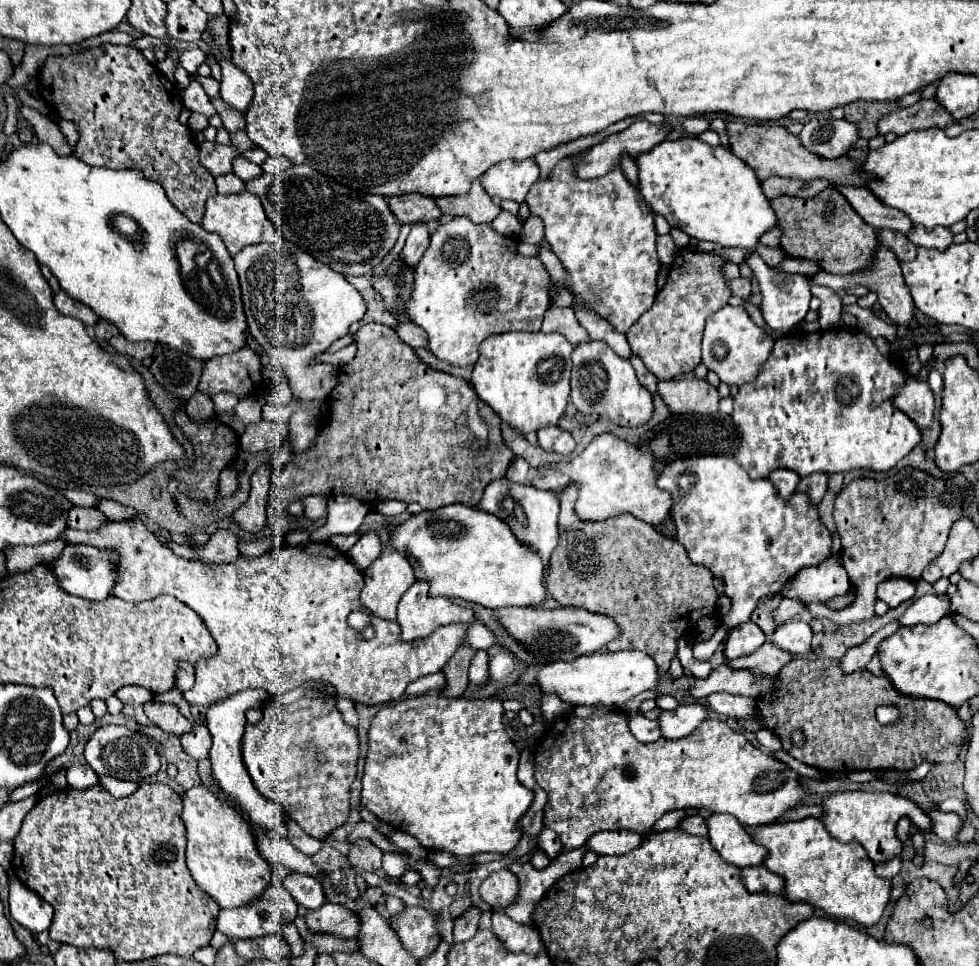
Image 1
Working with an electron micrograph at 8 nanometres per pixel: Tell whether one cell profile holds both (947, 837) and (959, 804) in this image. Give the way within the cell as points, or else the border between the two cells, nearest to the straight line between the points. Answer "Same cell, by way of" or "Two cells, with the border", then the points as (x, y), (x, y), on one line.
Two cells, with the border (938, 804), (938, 808), (940, 809), (940, 811), (944, 811), (945, 813), (958, 813), (961, 817), (962, 827)

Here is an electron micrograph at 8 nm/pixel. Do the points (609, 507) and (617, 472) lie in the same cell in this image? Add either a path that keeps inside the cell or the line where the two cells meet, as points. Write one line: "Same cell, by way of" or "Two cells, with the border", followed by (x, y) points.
Same cell, by way of (604, 490)

